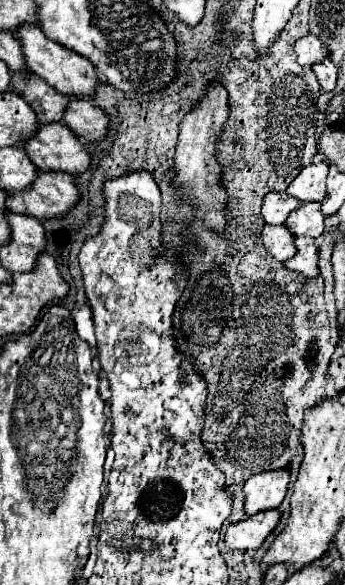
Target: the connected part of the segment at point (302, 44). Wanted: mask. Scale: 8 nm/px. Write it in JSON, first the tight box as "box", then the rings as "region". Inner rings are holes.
{"box":[295,33,329,67],"region":[[[313,33],[295,41],[295,53],[297,53],[297,63],[305,65],[305,67],[323,61],[329,55],[325,45]]]}

